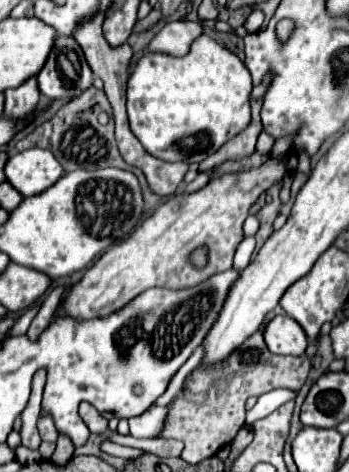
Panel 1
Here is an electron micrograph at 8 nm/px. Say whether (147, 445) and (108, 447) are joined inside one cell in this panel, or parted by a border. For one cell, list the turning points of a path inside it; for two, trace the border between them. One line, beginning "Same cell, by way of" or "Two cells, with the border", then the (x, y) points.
Two cells, with the border (108, 440), (114, 443), (119, 443), (120, 445), (127, 445), (129, 447), (141, 449), (145, 453)

